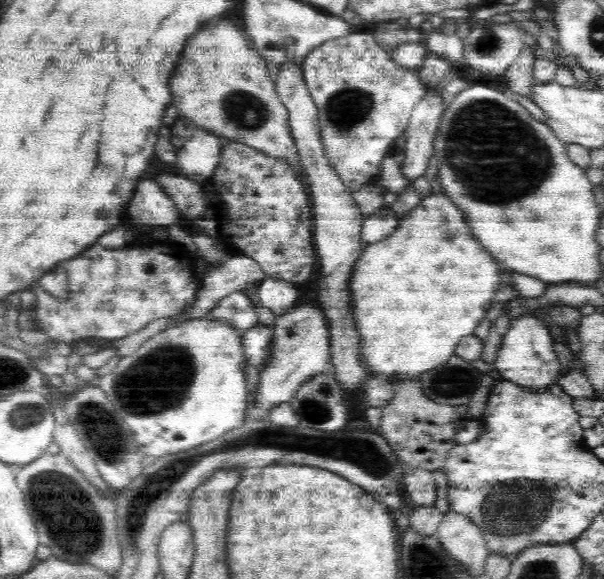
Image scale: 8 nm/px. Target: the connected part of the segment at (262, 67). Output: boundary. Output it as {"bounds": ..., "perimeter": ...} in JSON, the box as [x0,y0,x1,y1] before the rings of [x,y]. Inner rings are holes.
{"bounds":[170,16,305,181],"perimeter":[[[220,16],[206,21],[198,29],[198,33],[192,35],[192,39],[188,39],[180,63],[176,65],[176,73],[182,75],[172,75],[170,81],[172,95],[184,97],[184,99],[174,99],[174,107],[178,107],[182,115],[192,119],[194,125],[211,134],[250,146],[272,156],[273,159],[287,161],[294,167],[294,172],[300,176],[300,180],[305,181],[304,168],[300,164],[299,153],[289,126],[288,110],[279,98],[272,77],[273,67],[252,49],[252,41],[234,23],[220,23],[220,21]]]}

